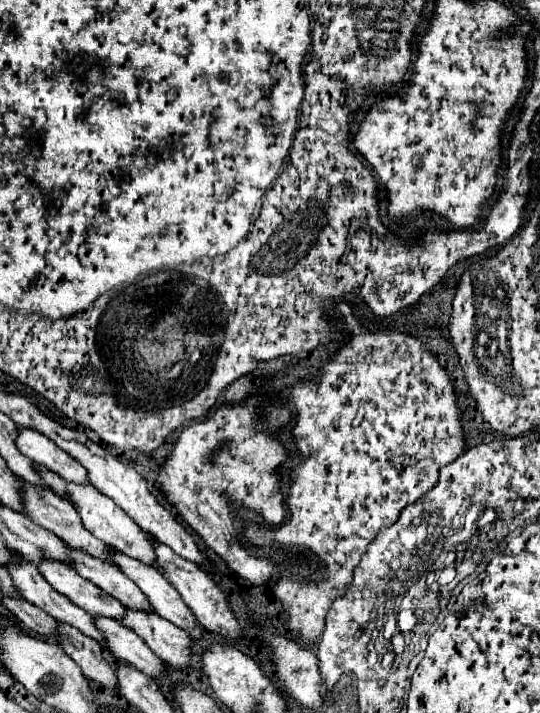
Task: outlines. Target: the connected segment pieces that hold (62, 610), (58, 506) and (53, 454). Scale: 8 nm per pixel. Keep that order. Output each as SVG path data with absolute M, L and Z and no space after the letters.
M22 561L22 563L16 563L16 565L8 567L8 573L14 579L16 587L20 589L20 593L24 595L26 601L44 609L56 621L68 623L68 625L80 629L80 633L88 635L90 639L94 639L102 647L108 647L104 635L96 629L96 625L92 621L92 615L88 615L84 609L76 607L64 595L56 593L50 587L50 583L40 575L40 571L30 561Z
M26 483L24 487L24 515L28 519L32 519L34 523L38 523L40 527L56 533L60 539L66 541L66 545L70 545L72 549L80 549L80 551L88 551L88 555L96 557L96 559L104 559L108 563L112 563L112 557L110 557L110 547L100 543L100 539L96 539L92 533L88 533L88 529L84 527L78 511L66 503L64 499L56 497L52 491L48 489L40 489L40 487L32 487Z
M18 429L18 439L16 439L18 449L30 457L34 463L40 463L60 475L66 481L72 481L76 485L92 485L88 483L88 471L76 463L66 451L60 451L54 441L44 437L42 433L34 429Z

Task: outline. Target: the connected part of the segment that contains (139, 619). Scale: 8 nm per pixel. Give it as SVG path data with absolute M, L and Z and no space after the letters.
M128 609L122 623L130 627L136 635L140 635L146 645L170 667L186 669L190 665L190 637L182 629L162 619L158 613L142 613Z

